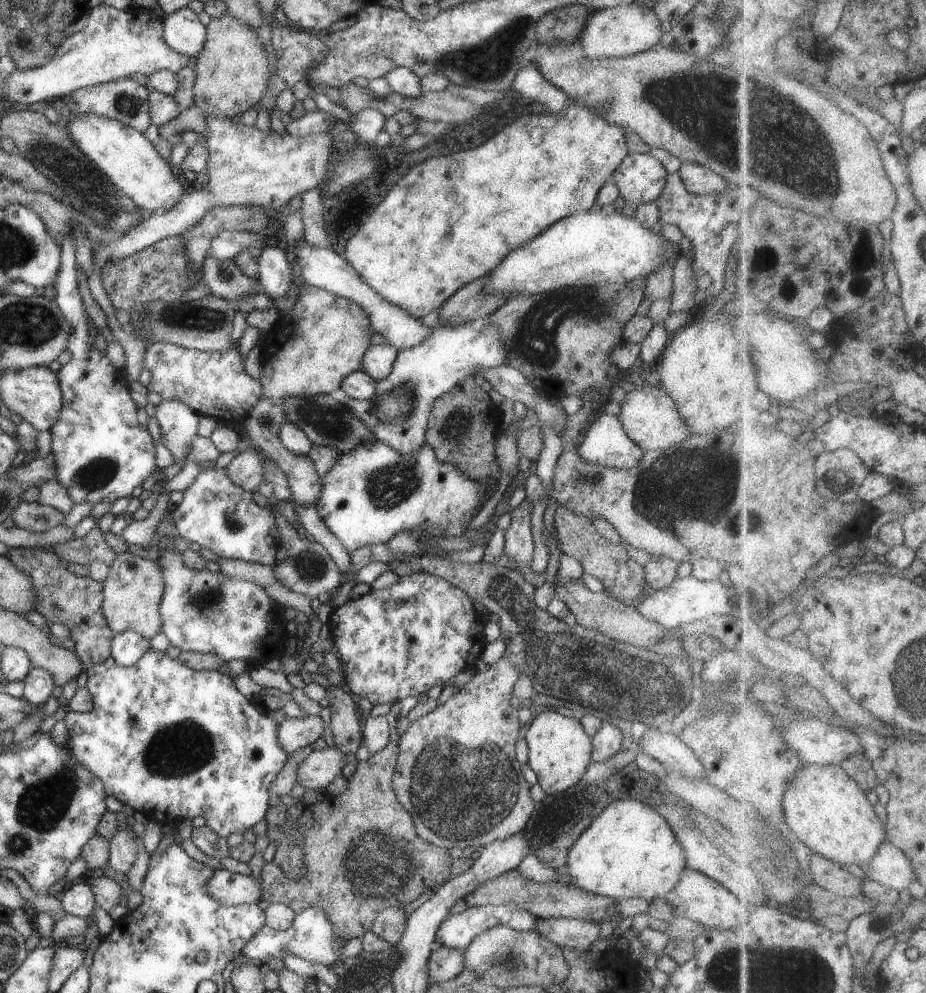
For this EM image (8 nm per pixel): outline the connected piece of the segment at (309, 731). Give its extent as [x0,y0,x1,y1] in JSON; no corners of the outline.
[278,715,326,752]

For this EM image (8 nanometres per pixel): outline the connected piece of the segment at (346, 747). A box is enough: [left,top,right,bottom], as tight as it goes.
[324,686,362,752]

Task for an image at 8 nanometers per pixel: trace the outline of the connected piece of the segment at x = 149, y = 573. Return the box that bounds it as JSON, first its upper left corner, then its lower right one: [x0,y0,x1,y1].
[102,551,164,640]

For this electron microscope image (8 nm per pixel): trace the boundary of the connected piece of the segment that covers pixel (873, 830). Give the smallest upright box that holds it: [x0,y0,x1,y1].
[784,763,889,868]

